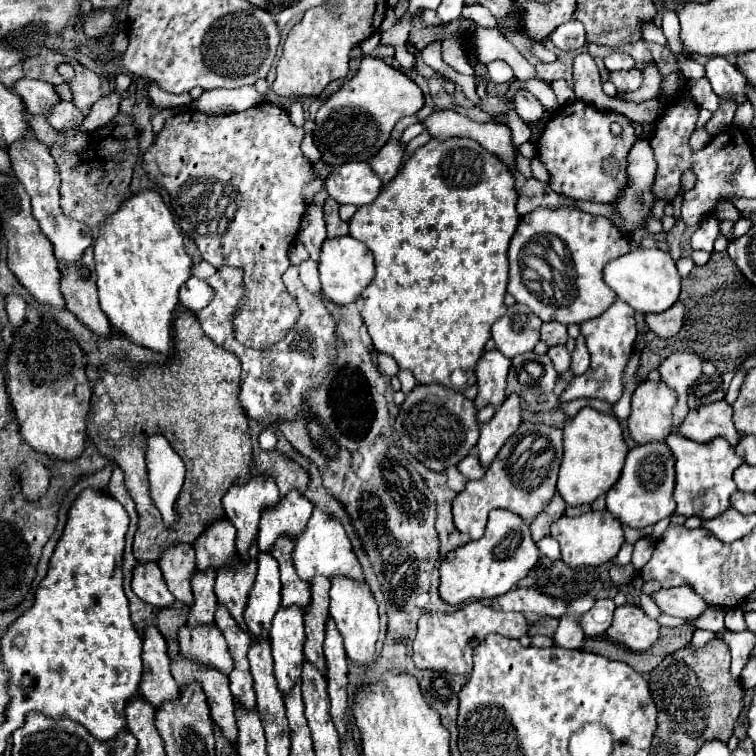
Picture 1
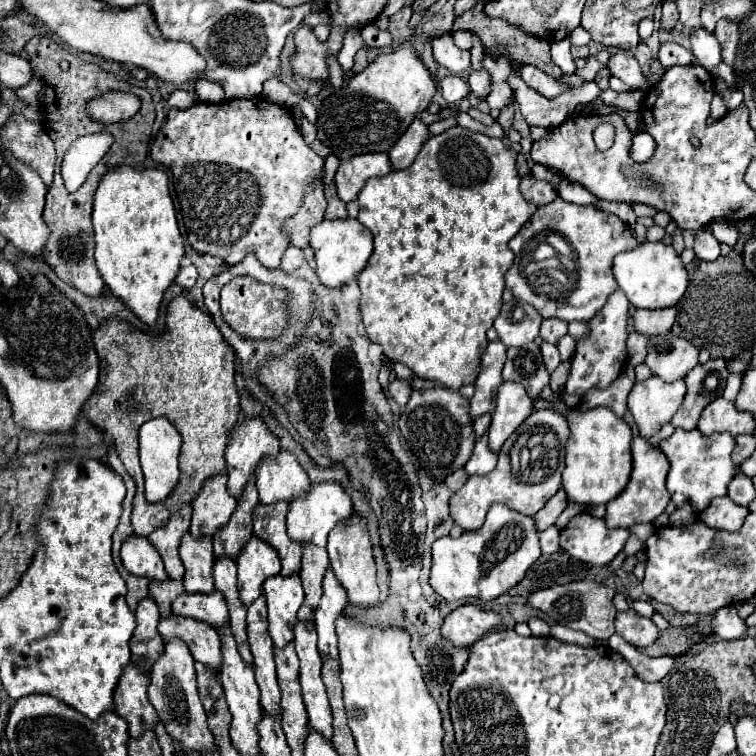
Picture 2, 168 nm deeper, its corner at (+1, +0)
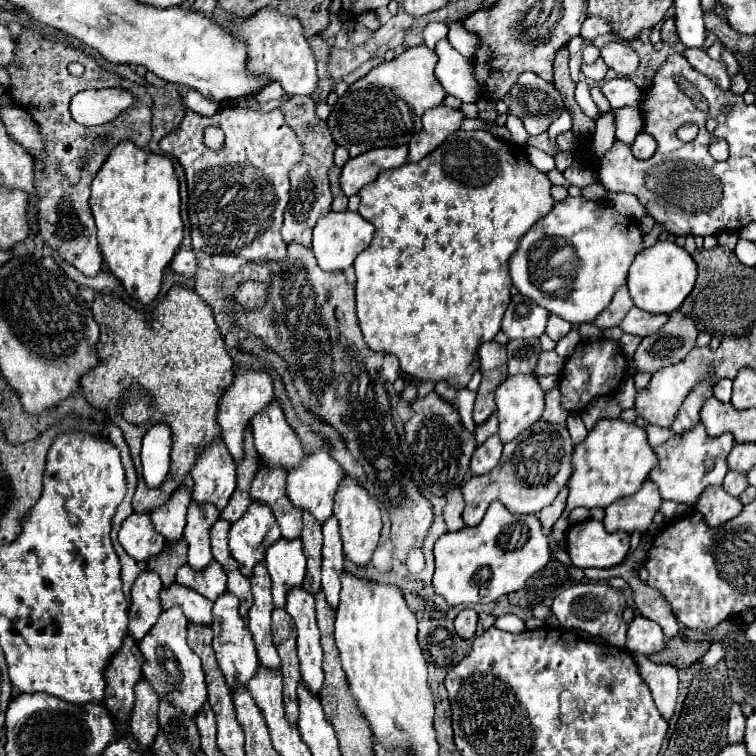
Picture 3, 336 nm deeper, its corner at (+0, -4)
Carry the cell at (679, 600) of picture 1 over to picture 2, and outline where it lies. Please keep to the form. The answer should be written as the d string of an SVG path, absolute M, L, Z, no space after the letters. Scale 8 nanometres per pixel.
M727 606L723 610L717 610L713 614L713 628L715 628L715 636L723 638L723 640L733 640L733 638L745 638L749 626L745 624L743 618L739 618L735 606Z

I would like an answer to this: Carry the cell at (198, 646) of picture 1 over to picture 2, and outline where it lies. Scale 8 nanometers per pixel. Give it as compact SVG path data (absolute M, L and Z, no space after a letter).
M215 588L211 594L179 594L173 600L175 614L191 614L193 618L203 618L203 622L211 622L211 626L219 626L219 622L229 622L229 612L223 594Z

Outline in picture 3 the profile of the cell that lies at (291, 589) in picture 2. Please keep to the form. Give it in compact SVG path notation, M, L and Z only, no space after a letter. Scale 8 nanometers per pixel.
M280 538L276 544L272 544L266 550L264 564L272 578L274 606L284 608L288 590L302 586L302 582L304 582L306 558L302 554L302 542L300 540L288 542L288 540Z

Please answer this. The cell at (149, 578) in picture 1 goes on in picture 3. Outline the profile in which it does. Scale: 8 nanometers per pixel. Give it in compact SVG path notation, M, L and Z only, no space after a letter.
M132 514L124 520L118 540L130 558L136 562L148 562L152 556L164 550L164 538L154 530L150 514Z

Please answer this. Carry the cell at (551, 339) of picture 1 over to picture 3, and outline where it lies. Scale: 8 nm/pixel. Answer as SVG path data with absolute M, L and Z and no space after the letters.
M550 316L550 318L548 318L548 326L546 326L546 334L548 334L554 342L558 342L560 338L564 338L564 336L570 332L570 328L572 328L572 324L566 322L564 318Z

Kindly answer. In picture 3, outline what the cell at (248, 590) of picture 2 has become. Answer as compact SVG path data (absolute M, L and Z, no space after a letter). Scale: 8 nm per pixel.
M252 502L244 518L230 526L228 540L230 554L238 562L240 572L250 578L254 568L264 562L264 550L280 540L280 528L268 506Z

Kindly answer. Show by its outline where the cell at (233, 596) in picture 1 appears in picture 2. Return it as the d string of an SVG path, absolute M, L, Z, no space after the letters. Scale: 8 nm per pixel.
M255 476L249 478L247 486L243 488L243 494L237 500L237 508L231 514L229 522L223 526L223 530L217 530L213 534L213 548L215 556L229 556L235 560L235 554L239 554L239 546L251 538L251 510L259 502L257 488L255 488Z

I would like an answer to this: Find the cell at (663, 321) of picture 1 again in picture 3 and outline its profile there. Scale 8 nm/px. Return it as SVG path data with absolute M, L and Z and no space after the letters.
M632 306L628 310L628 314L624 316L624 320L620 322L620 328L628 334L636 334L636 336L648 336L648 334L654 334L656 330L660 330L660 326L664 326L668 322L670 316L666 314L650 314L650 312L644 312L636 306Z

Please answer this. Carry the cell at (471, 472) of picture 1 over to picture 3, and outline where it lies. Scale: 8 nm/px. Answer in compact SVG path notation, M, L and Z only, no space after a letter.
M494 434L490 436L482 446L476 448L476 452L472 454L472 462L470 462L470 470L474 476L480 476L480 474L486 474L490 472L498 460L502 456L502 442L500 438Z

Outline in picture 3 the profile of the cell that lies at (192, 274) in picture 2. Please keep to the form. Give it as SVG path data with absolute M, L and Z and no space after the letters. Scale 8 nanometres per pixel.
M184 248L178 250L178 254L174 256L174 260L172 260L172 264L170 264L170 268L172 268L176 274L184 276L184 278L194 278L196 266L198 266L198 264L196 264L194 252L192 252L192 250L184 250Z

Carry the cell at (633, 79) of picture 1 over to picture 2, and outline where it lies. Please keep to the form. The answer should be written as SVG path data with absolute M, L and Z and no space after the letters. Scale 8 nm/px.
M617 52L609 58L609 64L607 68L611 70L611 74L615 78L621 78L625 84L631 84L631 86L637 86L641 84L643 80L643 72L641 72L641 66L639 62L627 54L627 52Z

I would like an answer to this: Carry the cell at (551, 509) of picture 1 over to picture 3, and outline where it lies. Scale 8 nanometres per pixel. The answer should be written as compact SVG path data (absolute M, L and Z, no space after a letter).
M562 488L560 494L556 496L556 500L540 512L538 518L540 518L540 524L542 524L542 528L544 528L546 532L550 532L552 526L556 524L556 520L562 516L562 512L564 512L564 508L566 508L566 496L568 496L568 488Z

